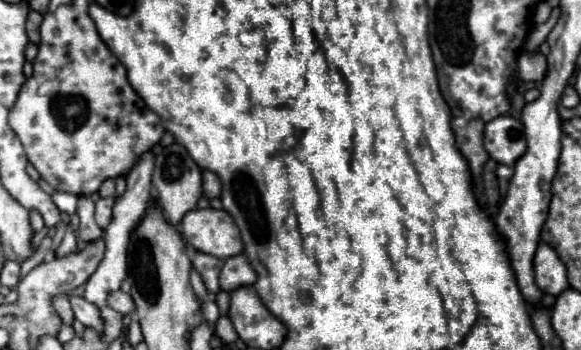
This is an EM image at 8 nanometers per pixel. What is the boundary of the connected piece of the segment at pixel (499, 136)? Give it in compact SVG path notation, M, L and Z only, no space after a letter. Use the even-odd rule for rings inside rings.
M500 115L486 123L484 147L488 155L504 165L514 165L516 159L526 151L524 127L510 115Z

